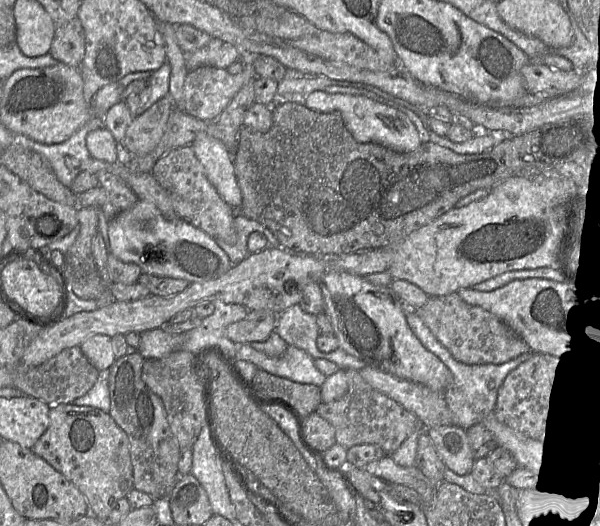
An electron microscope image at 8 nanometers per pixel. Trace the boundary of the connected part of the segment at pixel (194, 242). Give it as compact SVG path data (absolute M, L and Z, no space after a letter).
M139 199L132 207L109 220L108 238L110 252L115 258L135 263L142 273L154 276L185 279L190 283L205 282L221 277L233 266L226 252L206 232L181 218L167 219L154 204L145 200Z

